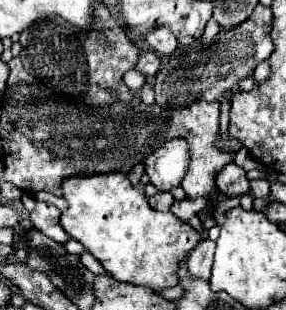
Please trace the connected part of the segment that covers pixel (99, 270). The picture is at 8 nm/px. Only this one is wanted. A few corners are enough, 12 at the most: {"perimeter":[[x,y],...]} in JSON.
{"perimeter":[[92,254],[80,256],[92,274],[106,276],[108,272],[102,268]]}

